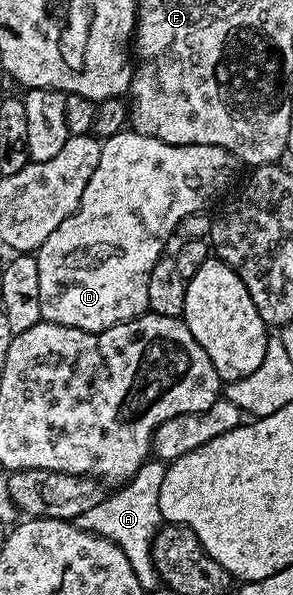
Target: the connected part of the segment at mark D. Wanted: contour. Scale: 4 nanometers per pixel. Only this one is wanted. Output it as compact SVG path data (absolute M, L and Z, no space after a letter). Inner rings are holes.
M131 128L103 139L98 168L82 192L78 208L50 236L46 236L34 257L38 264L38 285L42 291L42 319L96 334L120 322L129 322L148 310L146 288L154 264L165 253L164 245L174 238L178 224L186 216L205 209L208 197L216 190L220 170L234 159L222 148L198 144L166 144Z

